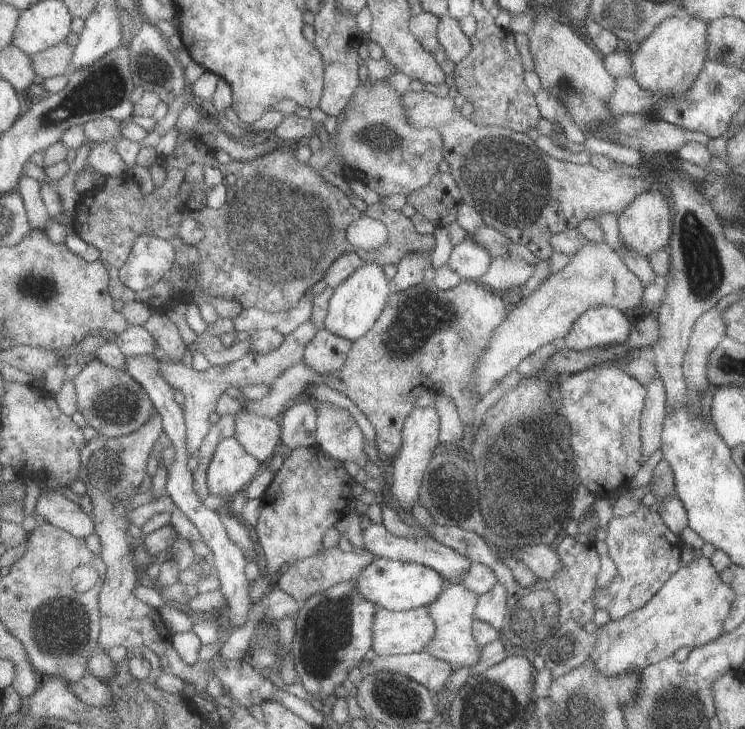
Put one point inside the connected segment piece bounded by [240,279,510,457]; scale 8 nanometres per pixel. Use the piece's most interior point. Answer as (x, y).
(430, 339)

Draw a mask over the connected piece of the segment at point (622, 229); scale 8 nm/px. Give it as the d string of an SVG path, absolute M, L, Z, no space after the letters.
M660 191L640 193L618 216L617 225L621 245L627 250L648 258L670 242L672 234L672 208Z

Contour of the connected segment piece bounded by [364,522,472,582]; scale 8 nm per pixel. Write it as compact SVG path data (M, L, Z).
M374 523L364 529L365 545L368 550L372 551L376 556L386 557L397 561L406 561L409 563L418 563L422 566L430 567L445 579L451 582L461 582L463 574L472 564L465 556L458 554L458 551L452 550L442 543L436 542L432 537L399 537L394 532L390 532L384 523Z

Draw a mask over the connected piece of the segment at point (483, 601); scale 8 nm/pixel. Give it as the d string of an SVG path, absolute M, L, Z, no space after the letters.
M497 582L487 593L478 597L473 614L476 621L491 624L499 631L502 630L506 618L507 590Z

